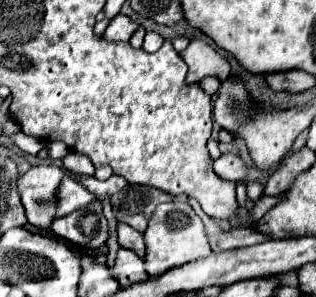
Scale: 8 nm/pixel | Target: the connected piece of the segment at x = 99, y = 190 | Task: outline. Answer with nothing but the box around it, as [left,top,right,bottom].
[79,176,127,200]

